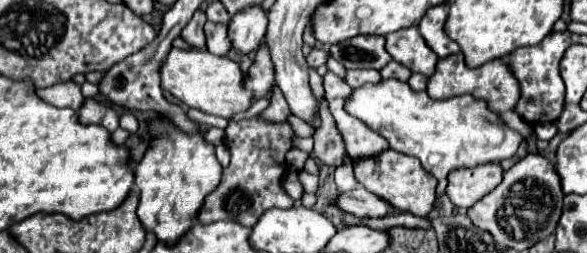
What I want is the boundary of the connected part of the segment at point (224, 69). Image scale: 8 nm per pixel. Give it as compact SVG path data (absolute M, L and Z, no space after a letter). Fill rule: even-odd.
M174 49L168 53L162 69L160 69L162 89L170 91L178 101L186 107L200 109L208 115L218 115L224 119L232 119L238 113L244 113L254 103L254 97L244 87L244 71L240 65L228 57L218 57L208 53L206 49L192 49L180 51Z

